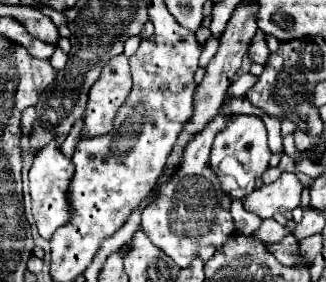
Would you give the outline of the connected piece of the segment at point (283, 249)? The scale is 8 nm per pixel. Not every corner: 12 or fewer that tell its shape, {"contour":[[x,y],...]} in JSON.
{"contour":[[287,234],[267,248],[285,266],[293,266],[299,258],[299,242]]}

